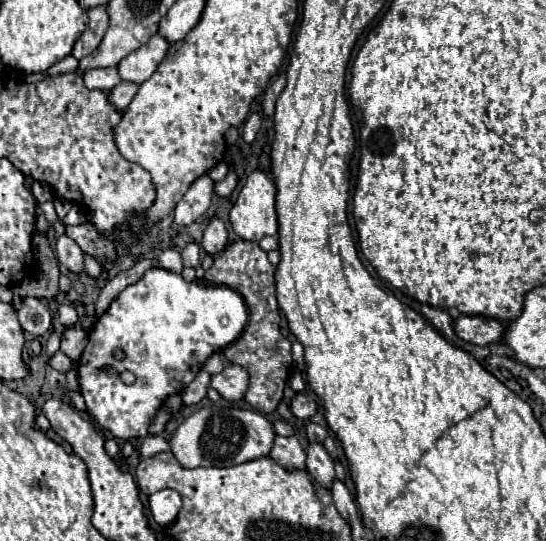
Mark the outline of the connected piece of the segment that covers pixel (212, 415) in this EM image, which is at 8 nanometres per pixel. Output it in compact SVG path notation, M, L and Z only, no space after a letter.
M206 404L184 418L184 422L174 430L170 438L170 450L184 468L236 466L256 460L258 456L268 456L274 436L272 424L254 410Z

